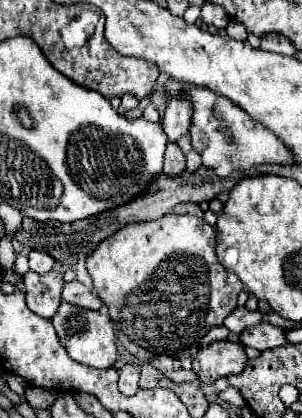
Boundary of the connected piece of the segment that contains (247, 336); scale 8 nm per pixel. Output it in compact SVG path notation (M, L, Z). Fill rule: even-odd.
M260 322L252 328L246 328L240 336L238 336L242 346L250 346L256 350L268 350L268 348L276 348L276 346L284 346L286 338L284 338L284 330L276 328L268 322Z

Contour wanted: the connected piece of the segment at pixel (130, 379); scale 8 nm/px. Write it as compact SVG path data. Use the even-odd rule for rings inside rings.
M126 364L120 370L120 378L118 378L118 388L124 396L132 396L138 390L138 370L132 364Z

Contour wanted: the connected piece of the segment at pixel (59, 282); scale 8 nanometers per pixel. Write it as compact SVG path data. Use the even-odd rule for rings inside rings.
M28 272L24 274L24 288L26 288L26 302L32 312L44 318L52 318L62 302L60 292L62 292L64 280L62 272L48 272L48 274L36 274Z

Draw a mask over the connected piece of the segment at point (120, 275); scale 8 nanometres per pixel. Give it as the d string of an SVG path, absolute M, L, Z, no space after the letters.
M168 214L156 222L140 222L124 226L116 234L108 236L86 258L88 274L94 282L98 298L108 306L108 314L114 324L138 346L148 352L172 358L190 358L192 350L198 350L200 338L236 308L236 298L244 290L236 274L228 274L216 258L216 230L196 216Z

